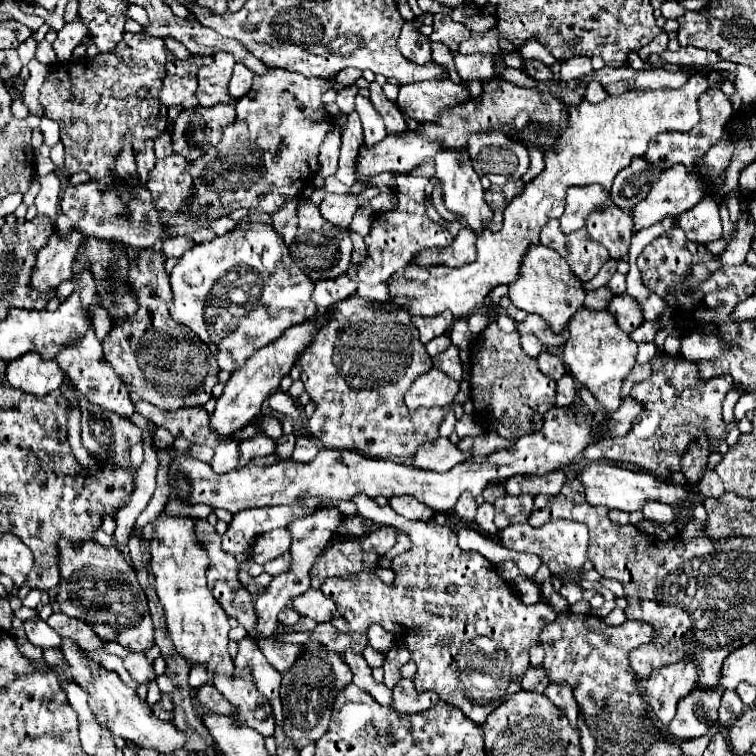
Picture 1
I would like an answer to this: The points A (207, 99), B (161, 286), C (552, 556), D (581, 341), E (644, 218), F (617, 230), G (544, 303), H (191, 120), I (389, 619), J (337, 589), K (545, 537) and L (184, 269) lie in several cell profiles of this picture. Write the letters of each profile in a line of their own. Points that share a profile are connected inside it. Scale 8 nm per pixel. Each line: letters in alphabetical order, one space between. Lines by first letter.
A
B
C K
D
E
F
G
H
I J
L

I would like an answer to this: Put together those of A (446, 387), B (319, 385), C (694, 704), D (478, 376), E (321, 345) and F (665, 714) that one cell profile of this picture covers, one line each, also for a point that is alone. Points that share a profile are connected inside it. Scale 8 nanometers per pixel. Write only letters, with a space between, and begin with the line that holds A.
A
B E
C
D
F

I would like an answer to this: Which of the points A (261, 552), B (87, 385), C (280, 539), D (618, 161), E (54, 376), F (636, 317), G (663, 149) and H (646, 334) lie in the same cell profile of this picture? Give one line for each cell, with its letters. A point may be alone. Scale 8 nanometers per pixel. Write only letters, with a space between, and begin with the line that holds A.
A C
B
D
E
F
G
H

